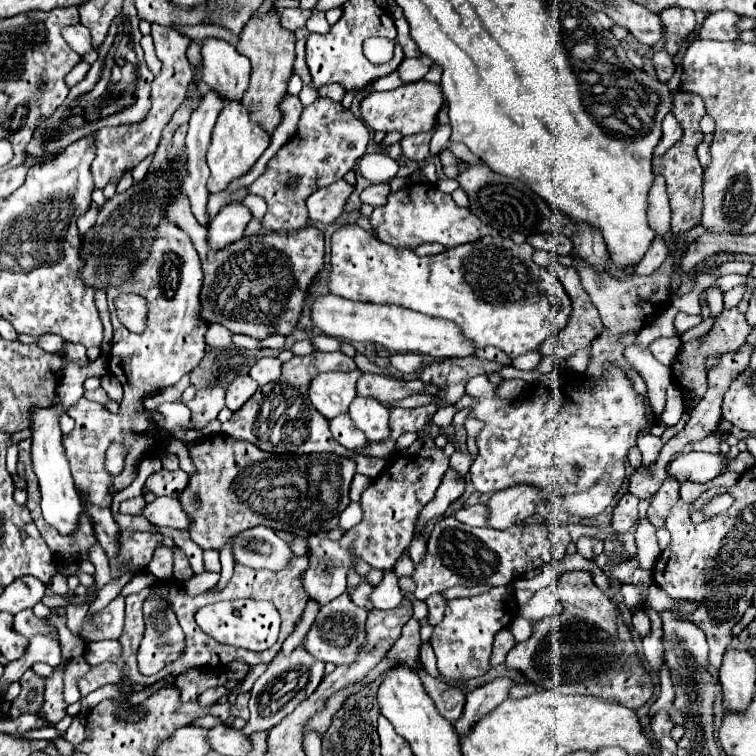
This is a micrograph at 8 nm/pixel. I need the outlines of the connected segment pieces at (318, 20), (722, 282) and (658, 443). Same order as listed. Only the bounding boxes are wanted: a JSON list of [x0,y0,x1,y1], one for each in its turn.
[[307,12,329,34],[715,274,747,290],[637,430,663,468]]

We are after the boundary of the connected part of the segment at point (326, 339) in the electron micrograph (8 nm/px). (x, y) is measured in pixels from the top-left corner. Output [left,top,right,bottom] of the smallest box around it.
[311,334,339,352]

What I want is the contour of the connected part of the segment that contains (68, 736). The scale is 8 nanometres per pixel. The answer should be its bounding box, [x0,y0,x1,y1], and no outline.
[63,714,85,744]

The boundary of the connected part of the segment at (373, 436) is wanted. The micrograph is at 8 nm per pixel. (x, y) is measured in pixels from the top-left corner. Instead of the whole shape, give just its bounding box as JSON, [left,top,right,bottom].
[349,396,389,444]

